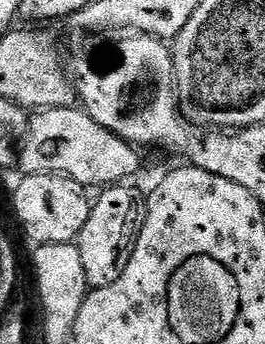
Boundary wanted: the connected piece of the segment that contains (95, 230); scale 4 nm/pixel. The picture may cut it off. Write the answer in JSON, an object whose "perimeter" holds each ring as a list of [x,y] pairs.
{"perimeter":[[[115,184],[105,187],[99,193],[102,195],[93,199],[88,224],[84,224],[77,236],[76,245],[90,290],[108,288],[108,284],[116,284],[124,268],[128,268],[128,260],[132,260],[132,252],[136,248],[146,219],[146,198],[136,187],[130,185]]]}

